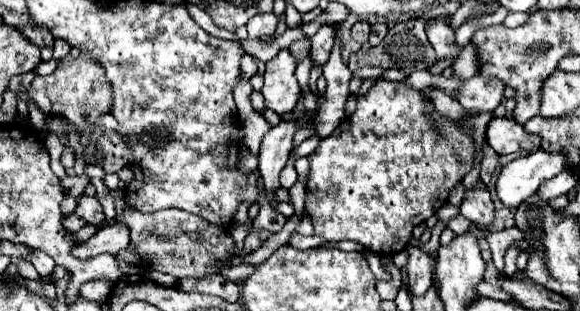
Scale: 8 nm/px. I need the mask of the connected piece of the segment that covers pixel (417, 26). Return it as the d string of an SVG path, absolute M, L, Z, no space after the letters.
M407 20L407 22L395 24L389 30L387 38L377 48L359 50L359 52L351 54L349 68L357 70L361 66L381 66L383 70L399 68L399 70L411 72L411 70L427 70L429 66L433 66L433 62L435 62L435 54L433 54L429 40L427 40L427 34L425 34L425 22L423 20Z

